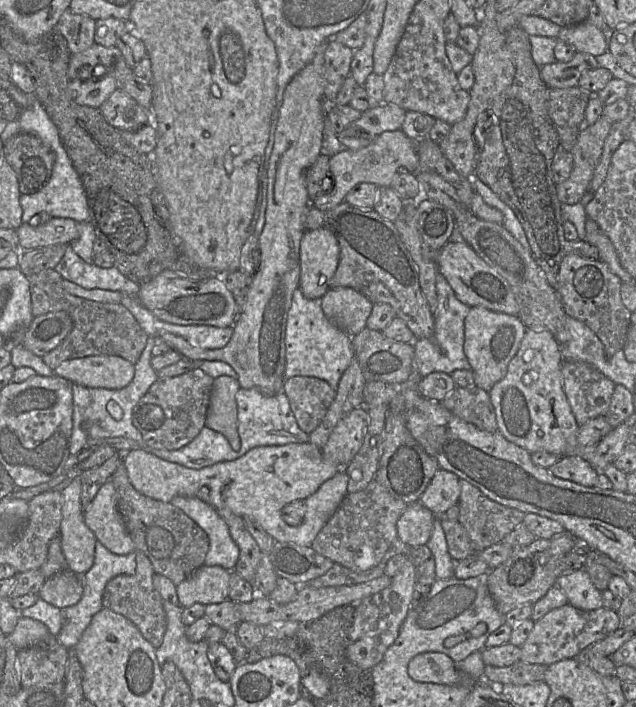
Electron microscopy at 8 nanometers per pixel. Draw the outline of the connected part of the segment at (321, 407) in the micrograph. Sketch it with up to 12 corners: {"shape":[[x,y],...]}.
{"shape":[[285,379],[283,391],[299,428],[321,423],[336,395],[326,381]]}

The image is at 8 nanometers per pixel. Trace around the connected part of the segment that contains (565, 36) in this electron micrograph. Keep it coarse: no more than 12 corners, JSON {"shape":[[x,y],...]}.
{"shape":[[586,20],[562,27],[558,38],[576,52],[608,51],[612,29]]}

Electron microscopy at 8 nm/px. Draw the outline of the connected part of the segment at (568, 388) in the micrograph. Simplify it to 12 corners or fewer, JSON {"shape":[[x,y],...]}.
{"shape":[[564,361],[562,386],[582,426],[606,414],[616,384],[590,364]]}

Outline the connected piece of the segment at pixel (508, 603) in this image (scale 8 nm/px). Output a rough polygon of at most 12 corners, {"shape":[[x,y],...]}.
{"shape":[[568,531],[535,539],[487,575],[497,610],[533,605],[556,586]]}

